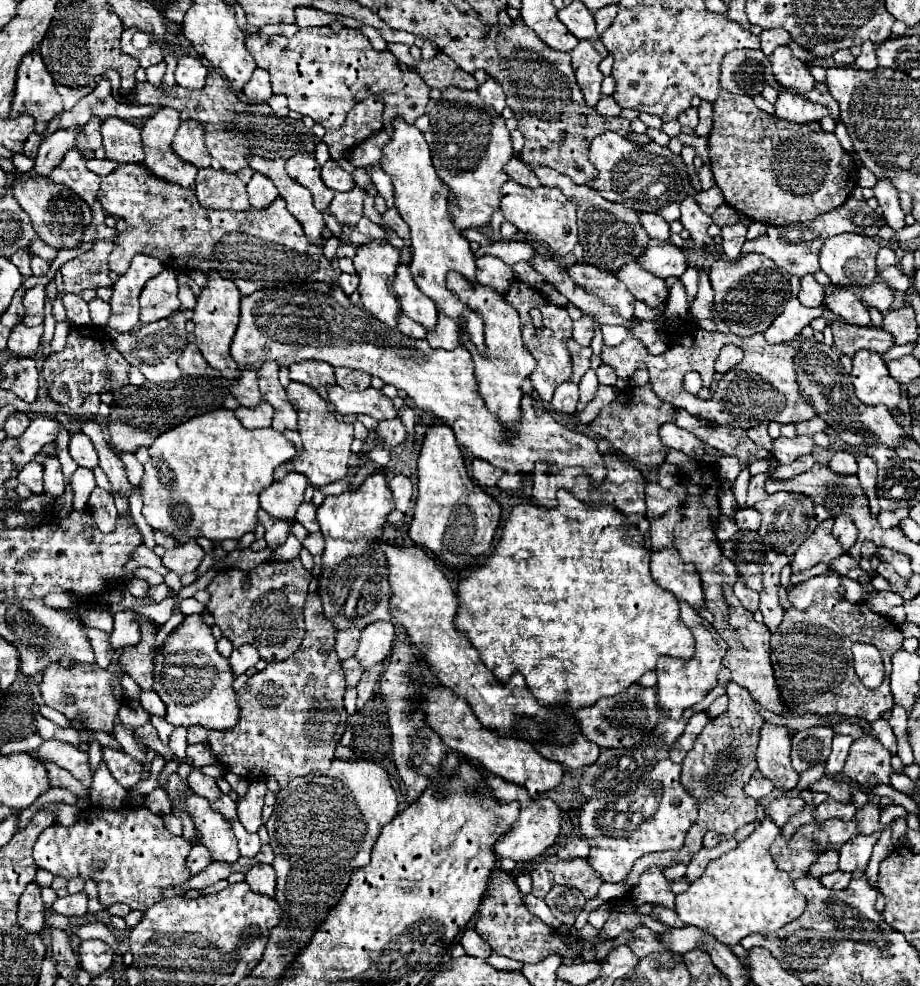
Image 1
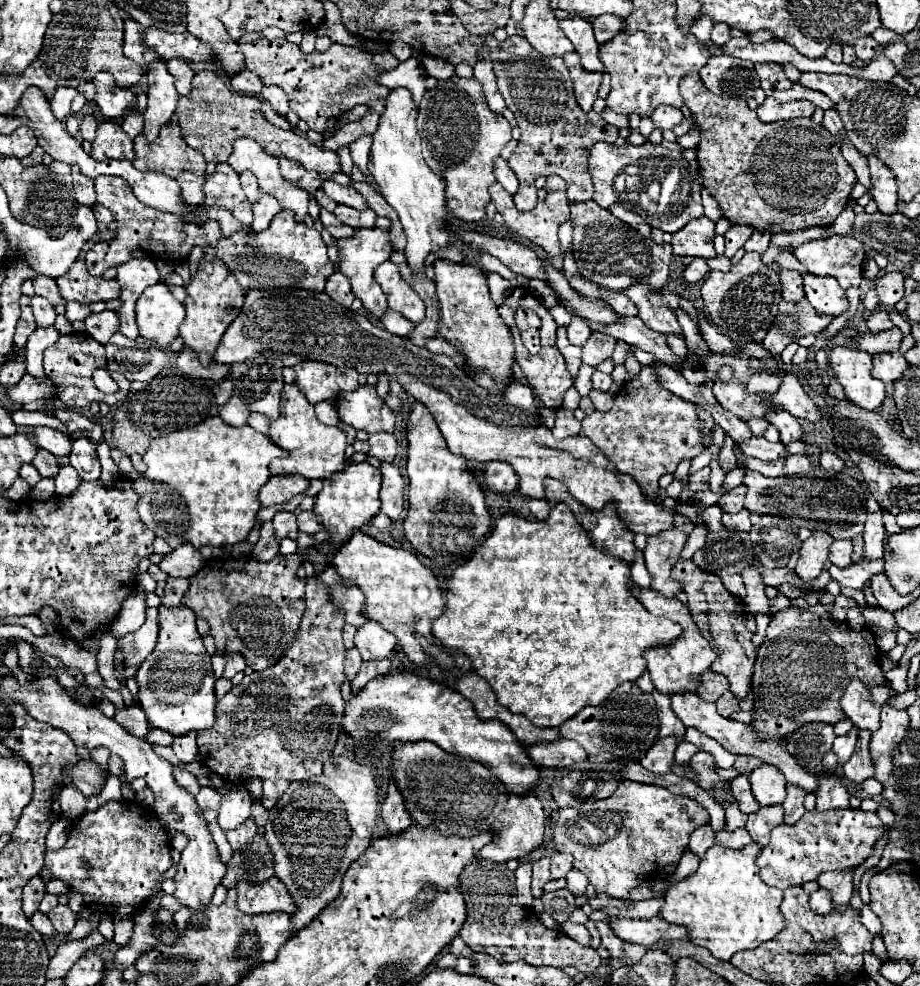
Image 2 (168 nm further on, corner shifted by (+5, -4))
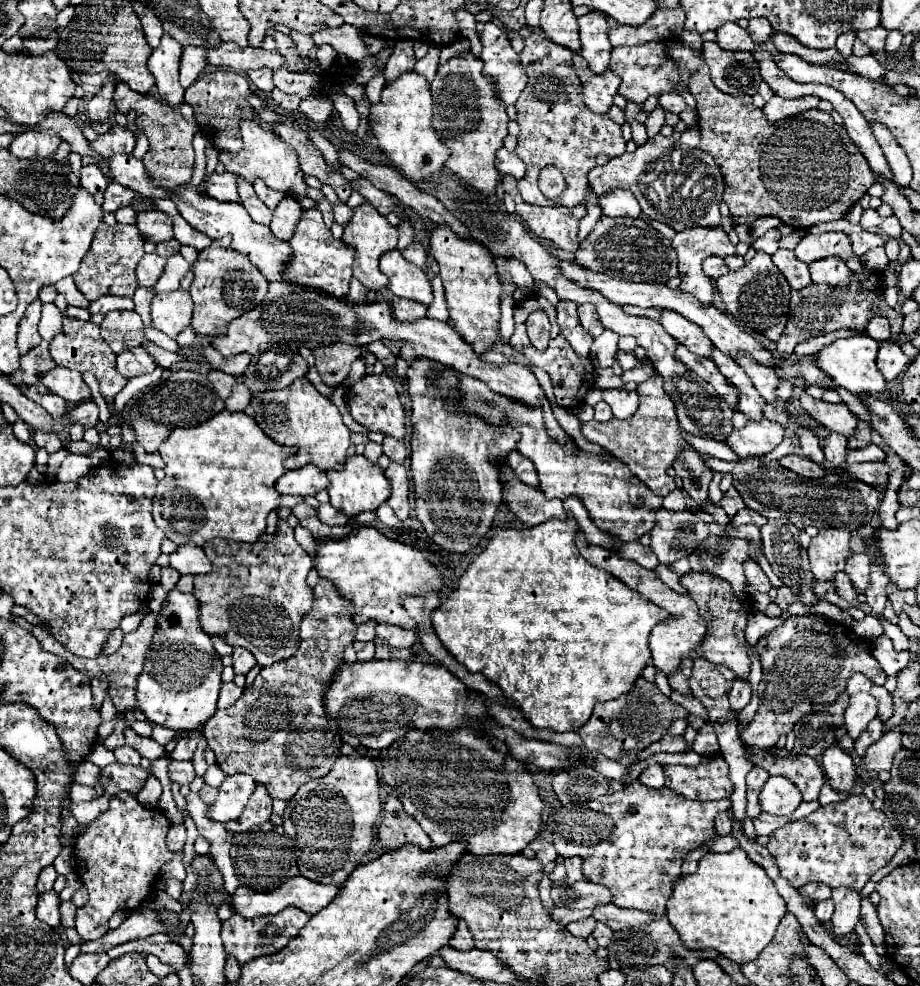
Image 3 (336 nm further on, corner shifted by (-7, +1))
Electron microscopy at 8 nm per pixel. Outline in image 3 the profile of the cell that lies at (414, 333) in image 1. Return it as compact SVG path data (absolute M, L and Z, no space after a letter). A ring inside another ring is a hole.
M394 297L392 299L392 313L398 321L402 323L414 323L418 319L424 319L426 315L426 309L424 305L416 303L416 301L408 301L408 299L400 299L400 297Z

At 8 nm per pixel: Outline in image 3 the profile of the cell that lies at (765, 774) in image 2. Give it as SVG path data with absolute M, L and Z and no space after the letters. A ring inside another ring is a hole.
M772 775L760 793L762 811L772 815L790 815L802 803L800 789L788 781L788 777Z

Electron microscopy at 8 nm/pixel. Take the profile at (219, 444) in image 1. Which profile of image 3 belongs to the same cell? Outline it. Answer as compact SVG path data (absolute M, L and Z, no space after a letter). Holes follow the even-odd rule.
M224 409L198 427L172 431L158 451L166 461L166 477L158 483L160 501L152 503L154 521L176 545L204 545L206 541L216 537L246 543L258 541L260 533L264 533L266 529L268 513L274 511L280 503L280 495L274 491L274 483L286 473L282 463L288 455L296 453L296 447L278 445L274 439L264 435L258 423L246 413L230 413L228 409Z

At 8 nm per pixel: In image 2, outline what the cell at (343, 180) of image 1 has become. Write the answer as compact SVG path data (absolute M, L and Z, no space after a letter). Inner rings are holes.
M326 180L326 182L324 182L324 192L326 192L332 200L336 200L338 204L346 204L346 206L356 208L356 210L366 210L366 208L368 208L368 202L366 202L366 200L362 198L362 194L360 194L356 188L352 188L352 186L340 186L340 184L332 182L332 180Z

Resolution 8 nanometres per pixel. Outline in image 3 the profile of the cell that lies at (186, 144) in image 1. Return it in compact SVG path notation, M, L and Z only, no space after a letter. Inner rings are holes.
M120 83L114 91L114 101L120 113L128 113L130 109L136 109L136 125L144 129L150 149L144 155L144 167L152 175L154 181L158 181L164 187L176 187L180 183L190 183L192 171L194 171L194 149L192 149L192 137L198 131L194 121L186 121L178 107L168 107L160 99L152 95L140 95L132 91L126 83Z

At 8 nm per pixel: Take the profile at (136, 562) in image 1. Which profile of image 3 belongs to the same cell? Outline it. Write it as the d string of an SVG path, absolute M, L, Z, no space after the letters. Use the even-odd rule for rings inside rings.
M164 567L162 569L162 579L160 579L160 585L166 589L166 591L172 591L176 587L176 581L180 579L180 573L172 567Z

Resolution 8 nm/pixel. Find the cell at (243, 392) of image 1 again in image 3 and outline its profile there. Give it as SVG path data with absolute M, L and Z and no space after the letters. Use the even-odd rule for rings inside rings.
M210 371L208 373L208 379L210 383L214 385L216 393L222 397L222 399L228 399L228 395L232 393L232 387L236 385L238 377L234 375L228 375L228 373L222 373L222 371Z

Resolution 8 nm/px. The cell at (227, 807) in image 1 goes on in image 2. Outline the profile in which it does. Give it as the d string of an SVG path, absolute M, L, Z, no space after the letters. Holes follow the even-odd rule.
M200 788L200 792L194 798L198 802L200 808L210 808L210 810L218 810L220 808L220 794L214 788Z

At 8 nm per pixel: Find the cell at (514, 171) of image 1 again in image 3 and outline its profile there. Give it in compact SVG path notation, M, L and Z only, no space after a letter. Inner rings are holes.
M504 147L496 153L496 169L502 171L502 175L508 173L508 175L512 175L512 177L516 177L516 179L522 179L524 173L526 173L526 167L524 167L524 163L516 157L516 153L510 153L510 151L504 149Z

